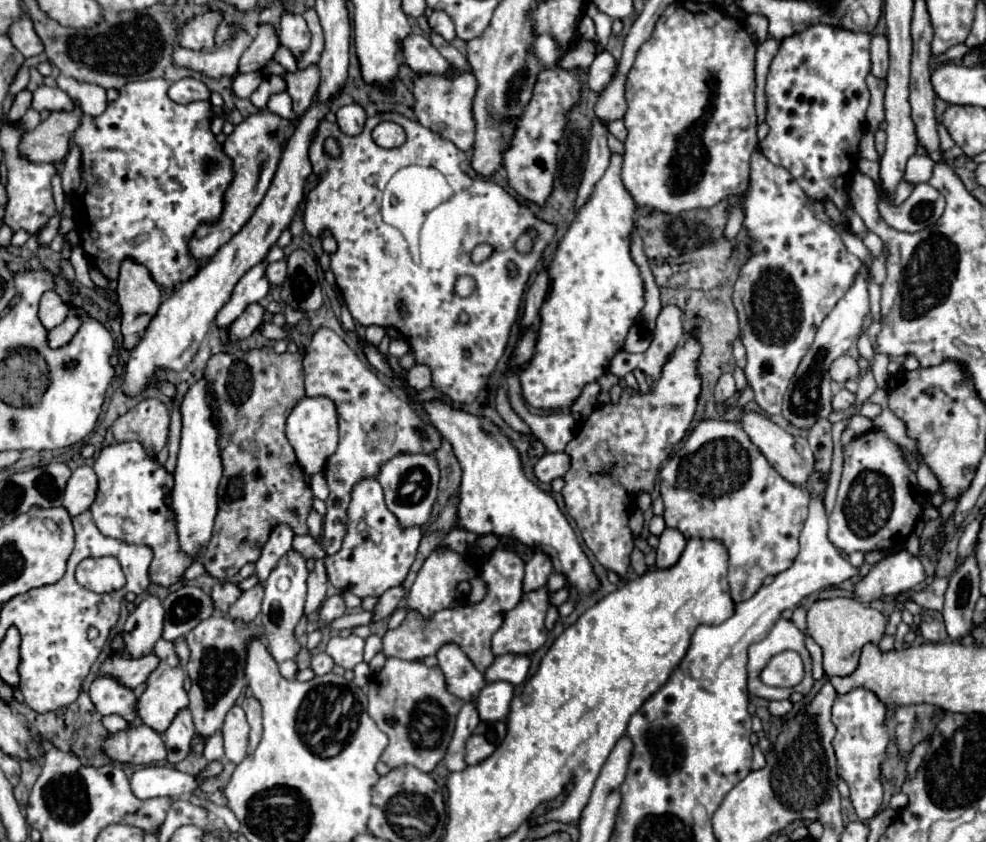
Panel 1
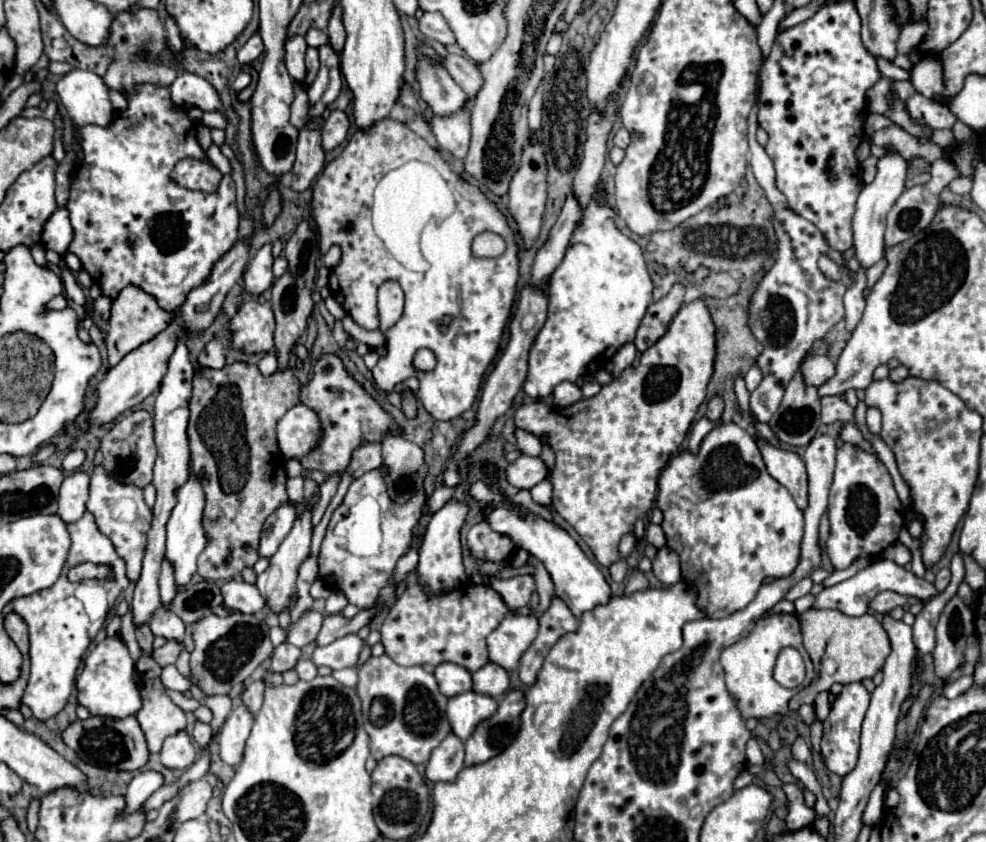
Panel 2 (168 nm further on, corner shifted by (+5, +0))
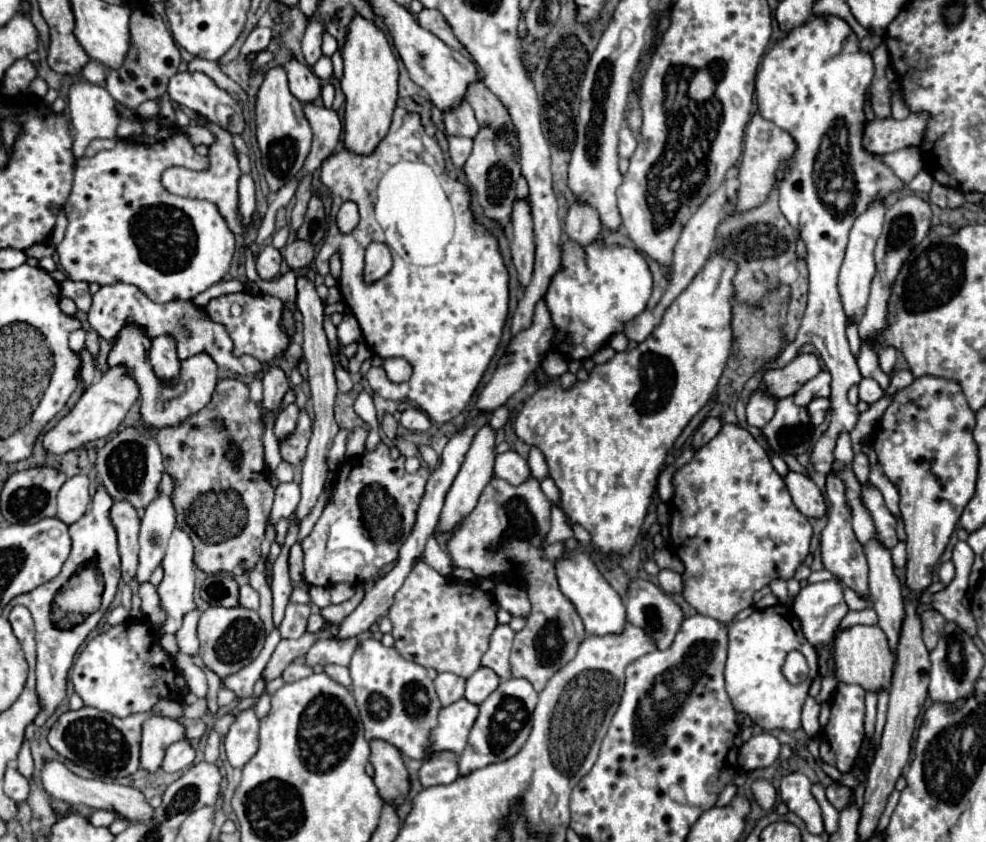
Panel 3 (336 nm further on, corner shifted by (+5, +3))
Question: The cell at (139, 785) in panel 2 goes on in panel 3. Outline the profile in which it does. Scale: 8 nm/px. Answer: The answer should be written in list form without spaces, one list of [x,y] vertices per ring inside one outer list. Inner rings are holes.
[[[98,810],[98,812],[90,814],[88,822],[90,822],[92,826],[110,826],[116,818],[118,818],[116,812],[100,812],[100,810]]]

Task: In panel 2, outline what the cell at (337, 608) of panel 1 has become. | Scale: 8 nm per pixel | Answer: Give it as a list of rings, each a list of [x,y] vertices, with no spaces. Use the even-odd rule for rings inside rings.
[[[334,591],[326,599],[326,613],[340,613],[346,605],[348,605],[348,601],[344,599],[344,593],[342,591]]]

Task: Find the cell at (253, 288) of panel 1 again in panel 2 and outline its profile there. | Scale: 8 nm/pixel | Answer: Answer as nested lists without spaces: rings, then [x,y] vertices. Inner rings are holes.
[[[266,243],[264,247],[260,247],[256,251],[256,255],[252,257],[246,273],[244,273],[244,287],[242,287],[242,293],[246,295],[262,295],[266,289],[270,289],[272,281],[274,281],[274,275],[272,275],[272,245]]]

